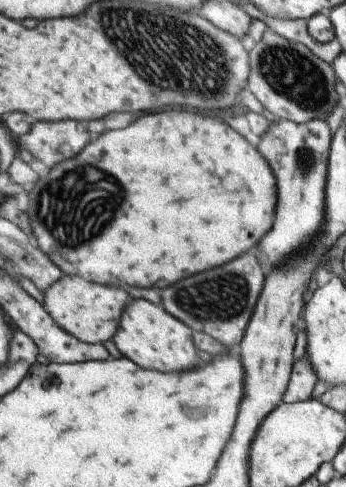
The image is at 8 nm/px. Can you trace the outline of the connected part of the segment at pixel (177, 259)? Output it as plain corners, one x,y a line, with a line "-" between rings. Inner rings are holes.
162,110
156,114
146,114
122,130
104,132
92,144
88,144
88,148
84,148
80,156
72,160
66,159
52,167
46,172
46,176
40,176
37,182
28,186
27,189
27,194
24,199
21,198
21,201
23,206
24,202
28,202
27,218
32,234
38,242
38,248
56,262
55,265
63,274
70,274
70,276
76,274
76,276
82,276
84,280
92,280
106,286
136,286
136,288
164,288
180,278
226,264
228,260
248,252
260,240
260,236
264,236
264,232
268,232
268,228
272,226
277,194
272,169
256,147
248,144
228,124
216,118
202,116
196,112
186,112
186,110
-
100,216
112,216
112,218
100,224

